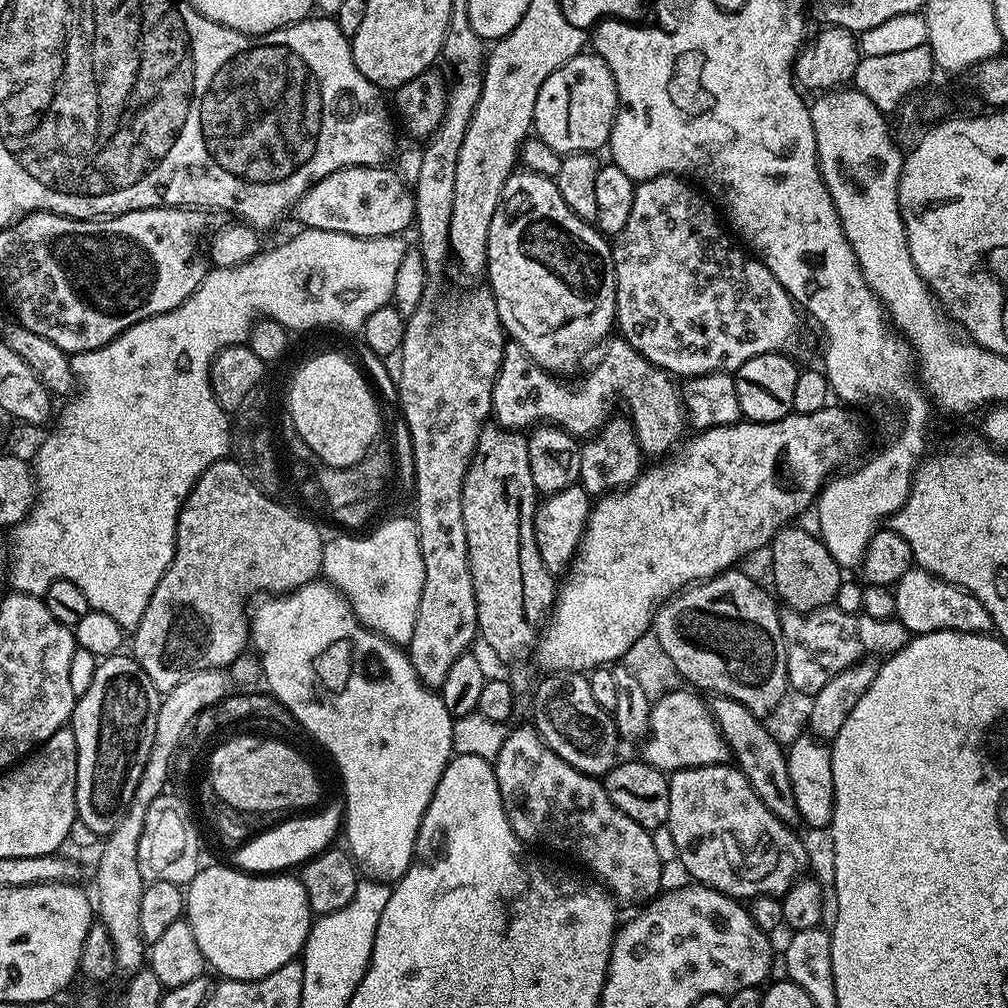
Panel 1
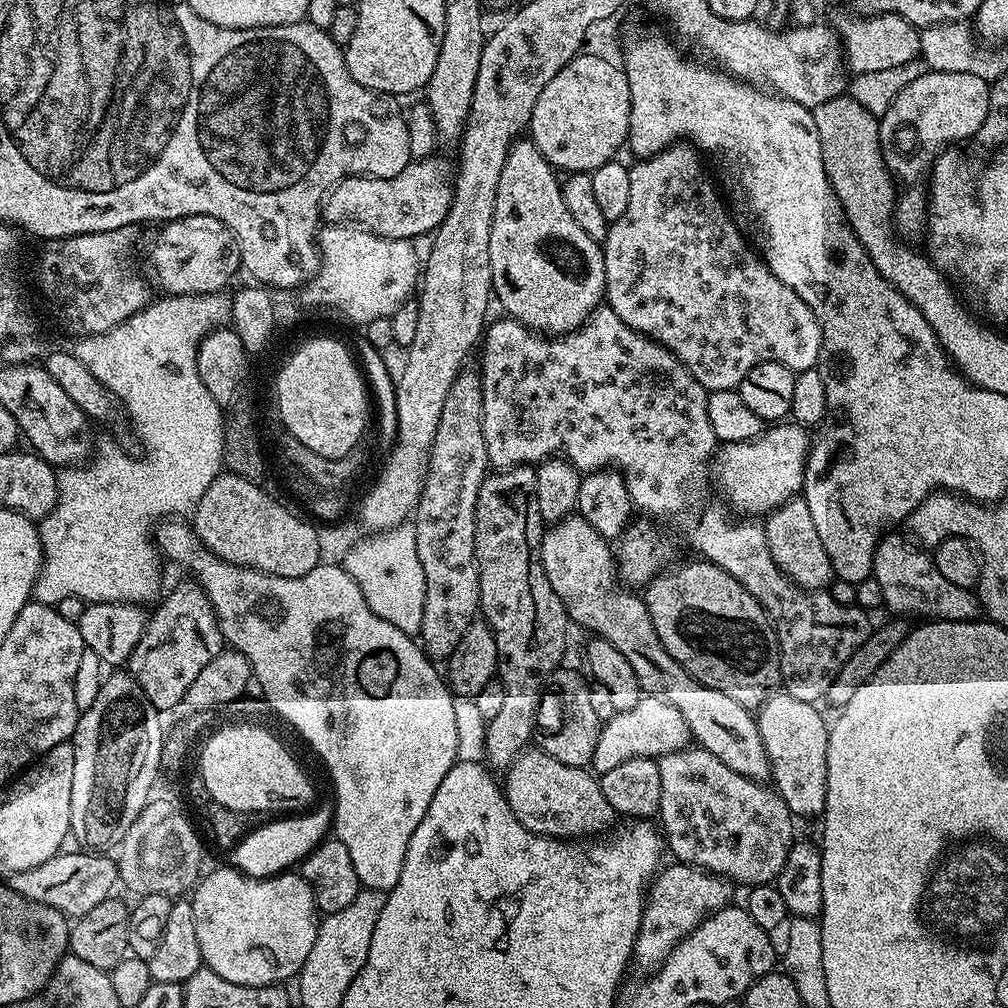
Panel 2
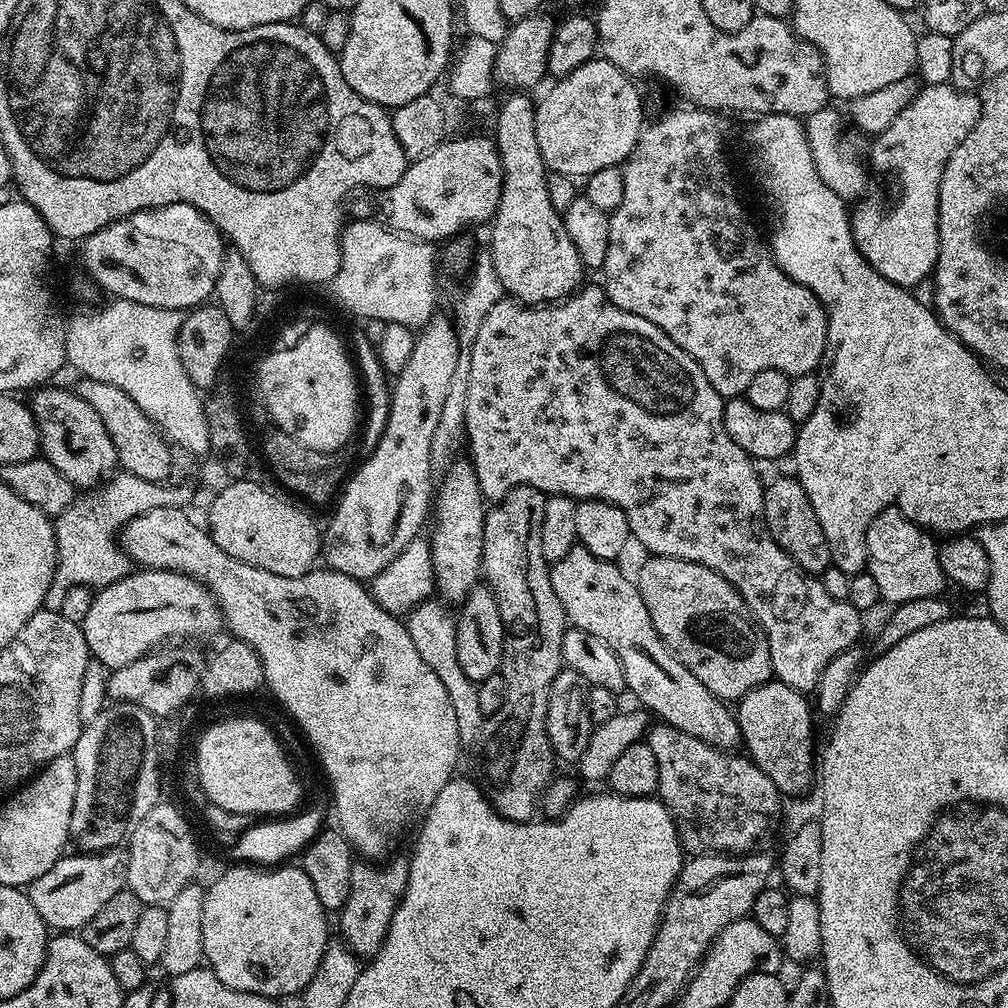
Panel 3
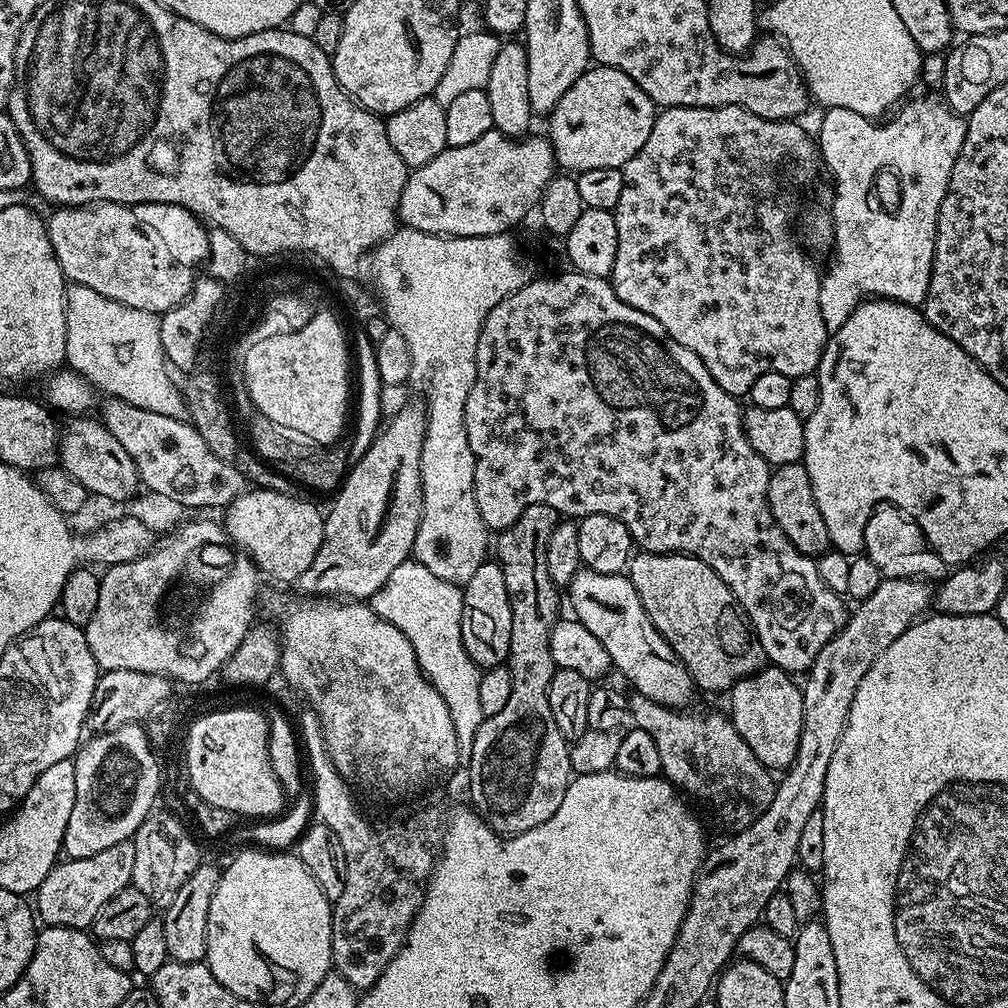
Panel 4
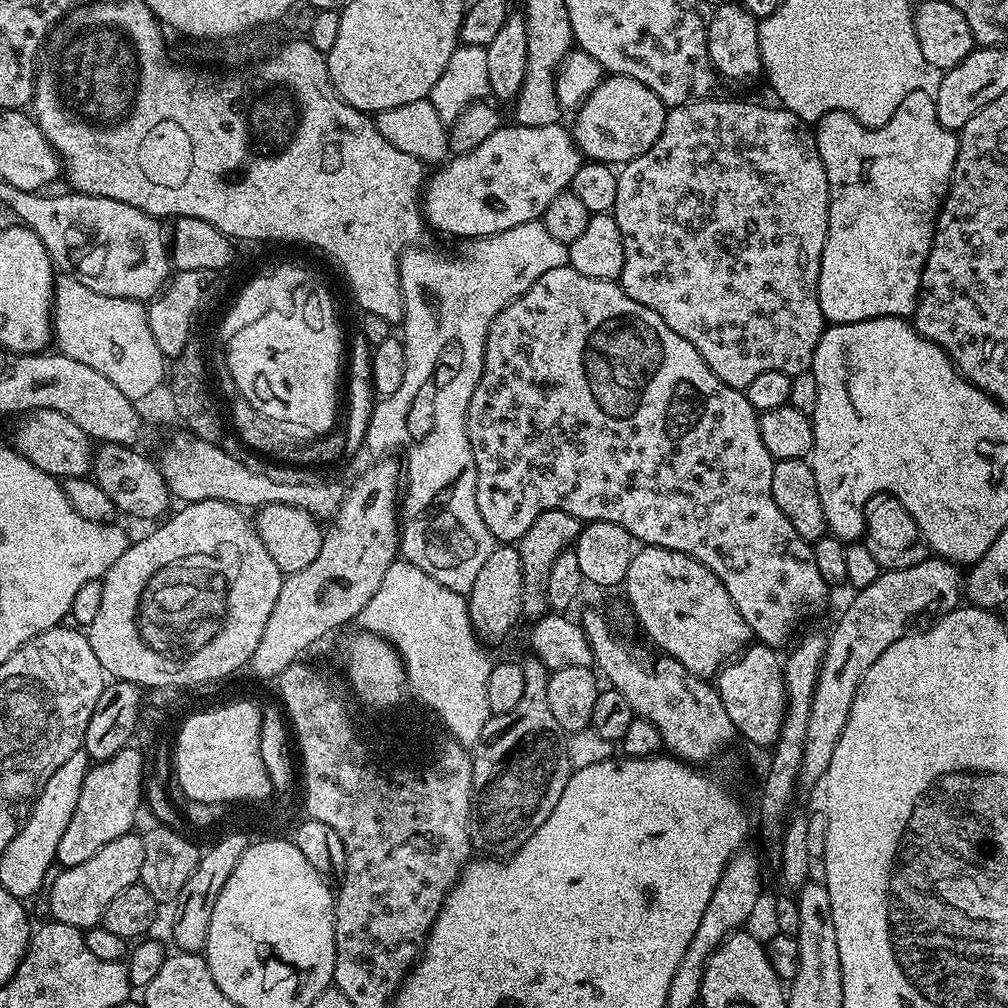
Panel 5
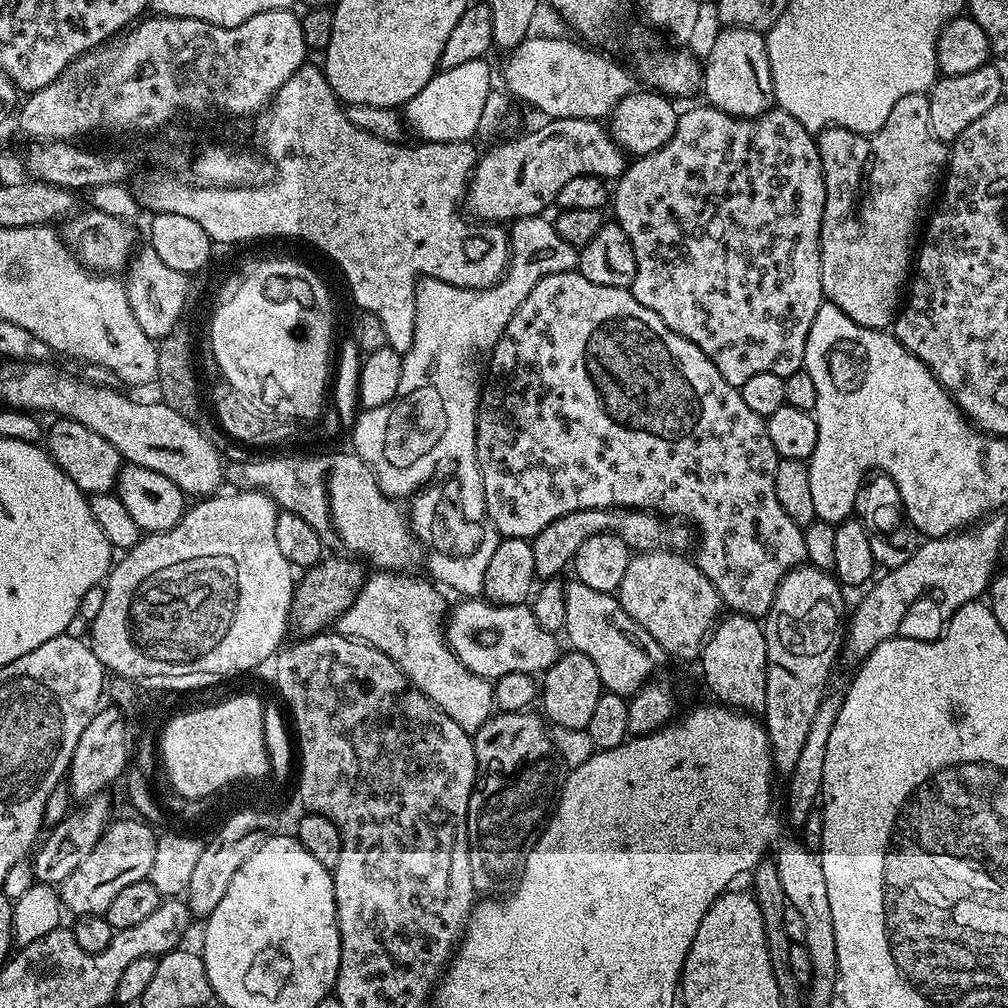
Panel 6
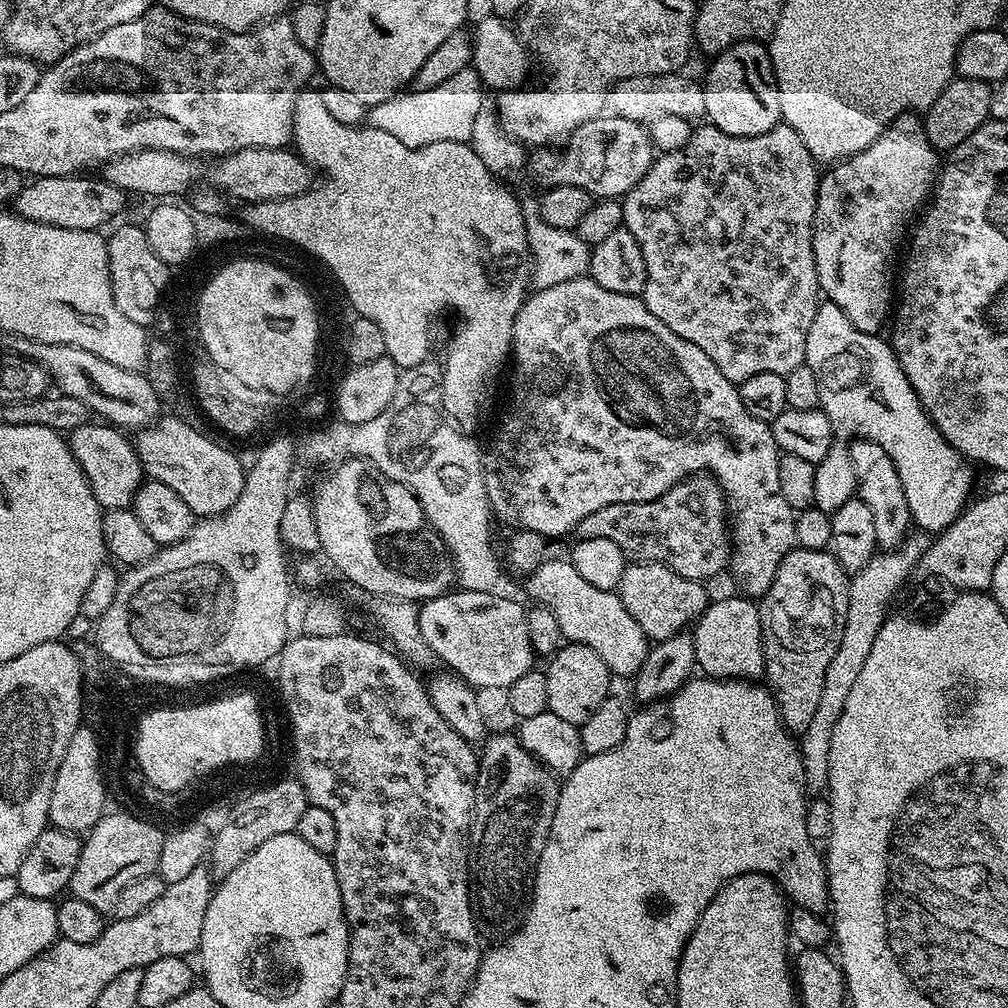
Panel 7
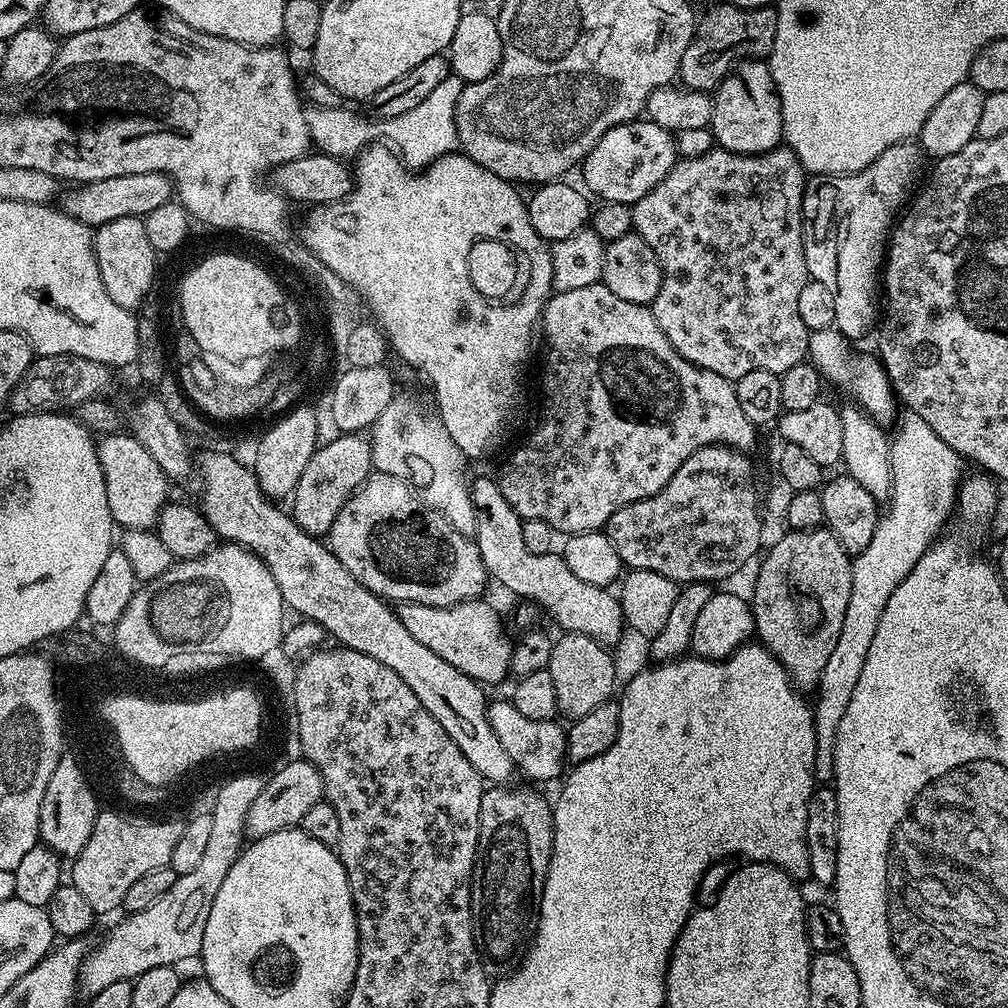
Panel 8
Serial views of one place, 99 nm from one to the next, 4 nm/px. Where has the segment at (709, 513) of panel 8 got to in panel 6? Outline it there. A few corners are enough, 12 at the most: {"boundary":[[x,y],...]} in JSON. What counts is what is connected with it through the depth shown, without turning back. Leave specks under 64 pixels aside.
{"boundary":[[643,508],[562,514],[533,536],[541,581],[613,532],[633,553],[687,553],[694,532]]}

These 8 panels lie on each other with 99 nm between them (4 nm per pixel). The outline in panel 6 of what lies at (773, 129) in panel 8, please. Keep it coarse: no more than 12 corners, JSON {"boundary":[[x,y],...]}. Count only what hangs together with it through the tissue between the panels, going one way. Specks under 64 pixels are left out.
{"boundary":[[727,26],[702,64],[702,96],[731,116],[770,111],[765,33]]}

